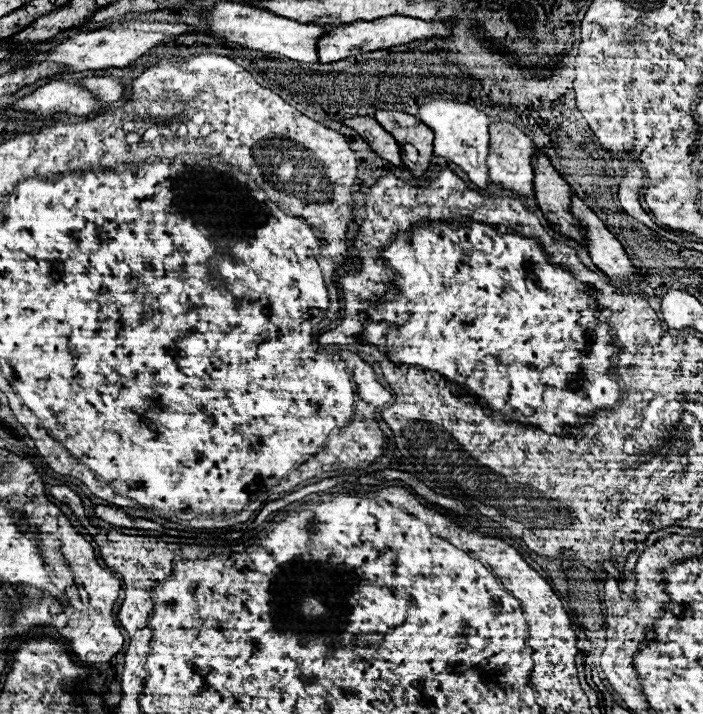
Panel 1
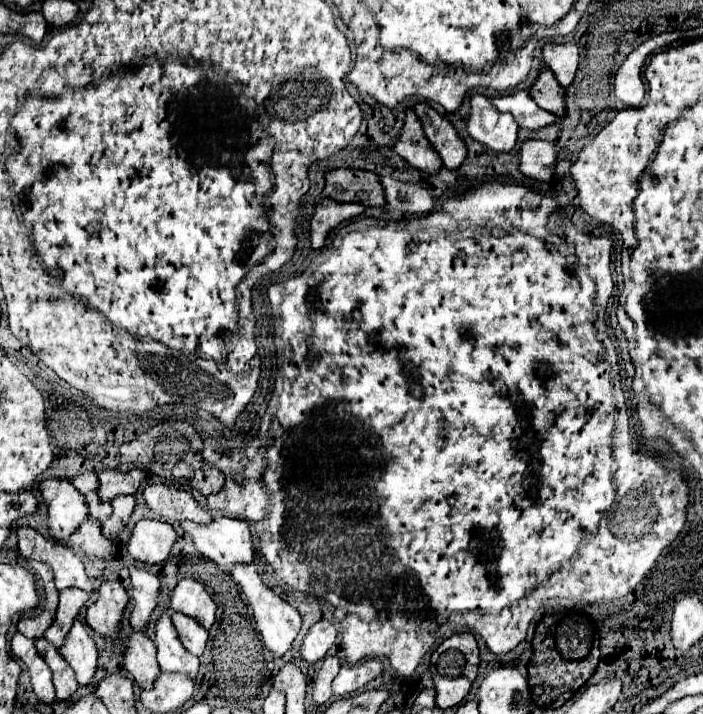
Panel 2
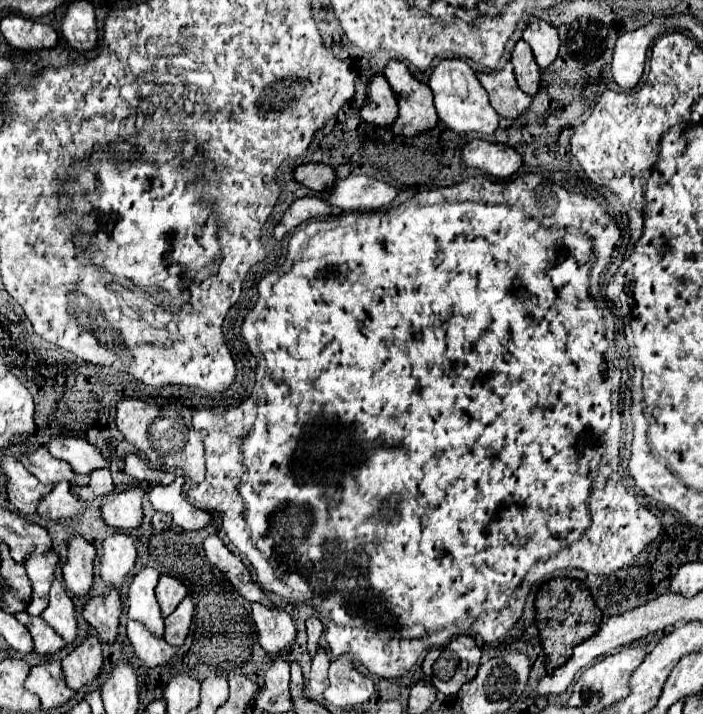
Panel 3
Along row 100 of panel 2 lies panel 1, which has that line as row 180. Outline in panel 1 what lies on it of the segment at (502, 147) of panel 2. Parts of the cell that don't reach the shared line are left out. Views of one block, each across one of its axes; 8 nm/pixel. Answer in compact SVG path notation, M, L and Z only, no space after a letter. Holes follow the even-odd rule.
M434 100L430 104L424 104L418 108L418 118L430 126L436 134L434 140L434 154L452 160L454 164L458 164L468 178L482 190L488 190L490 186L490 176L488 176L488 154L490 154L490 146L488 146L488 128L490 128L490 118L476 110L470 104L460 104L460 102L452 102L452 100Z

